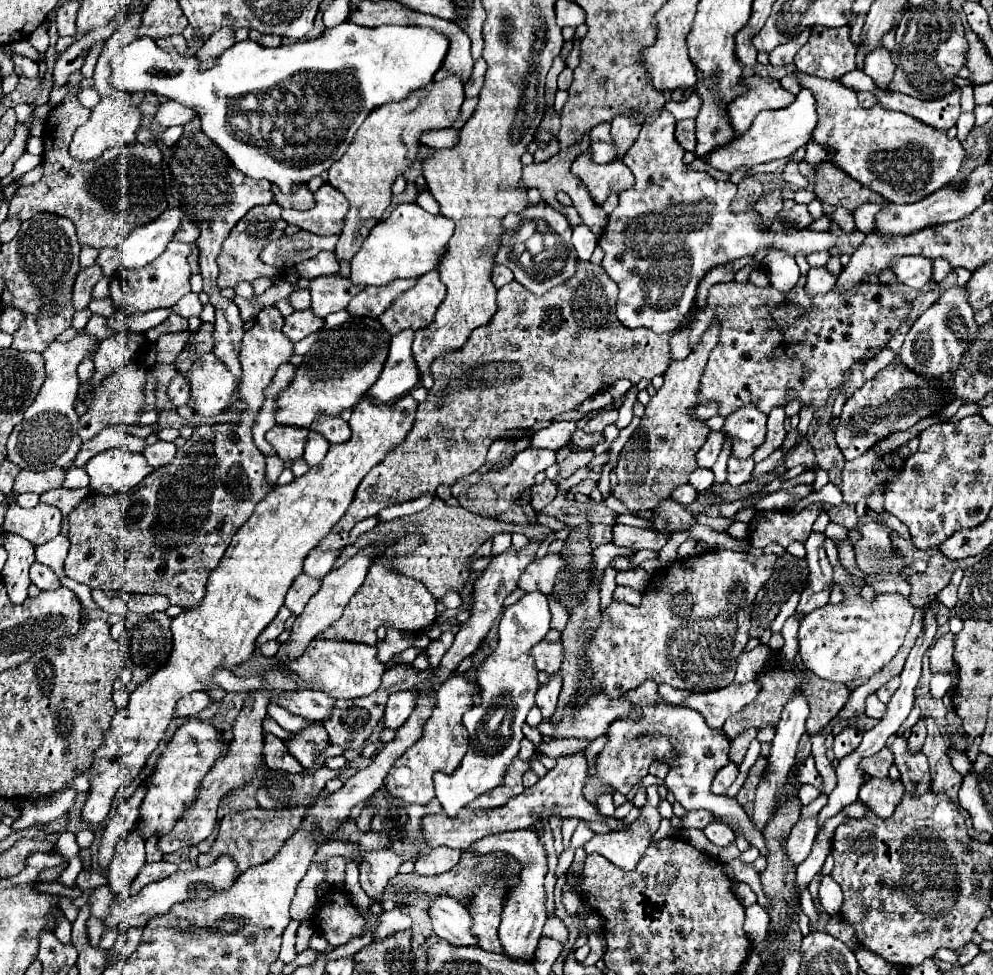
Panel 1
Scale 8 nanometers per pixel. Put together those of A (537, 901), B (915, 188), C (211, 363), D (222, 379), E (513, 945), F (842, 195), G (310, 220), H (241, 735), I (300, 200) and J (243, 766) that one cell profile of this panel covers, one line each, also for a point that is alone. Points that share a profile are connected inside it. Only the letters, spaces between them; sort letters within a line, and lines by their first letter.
A E
B
C D
F
G
H J
I

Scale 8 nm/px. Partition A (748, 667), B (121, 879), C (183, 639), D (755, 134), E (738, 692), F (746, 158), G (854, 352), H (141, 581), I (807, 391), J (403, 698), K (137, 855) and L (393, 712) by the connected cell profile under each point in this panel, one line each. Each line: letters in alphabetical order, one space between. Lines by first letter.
A
B K
C
D F
E
G I
H
J L

